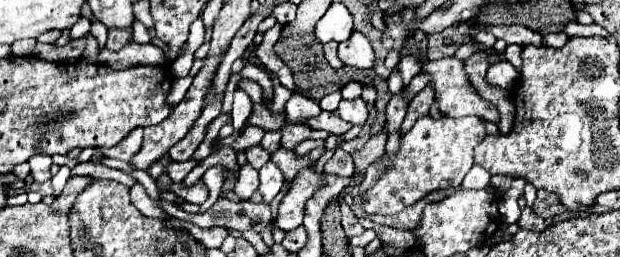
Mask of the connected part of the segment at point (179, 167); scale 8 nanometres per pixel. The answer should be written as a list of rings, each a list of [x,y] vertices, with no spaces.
[[[194,160],[186,162],[171,162],[167,168],[167,173],[174,183],[182,182],[186,175],[197,165]]]

